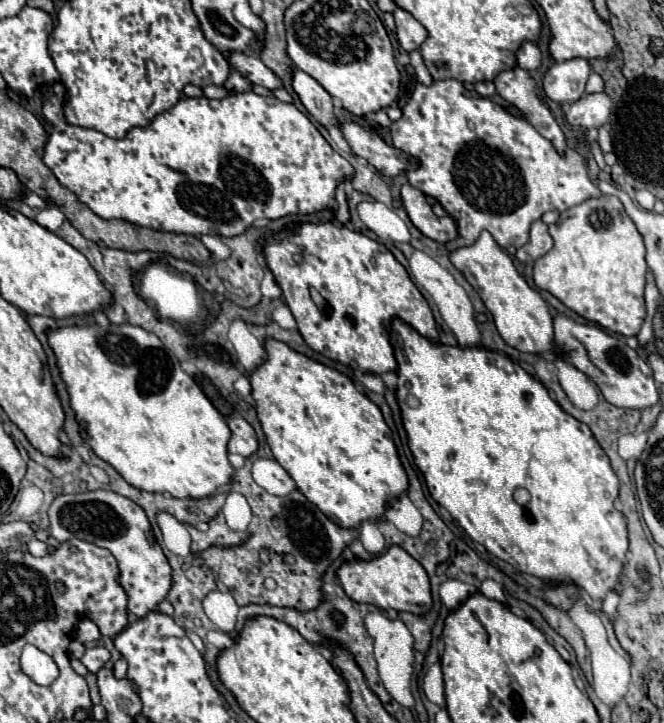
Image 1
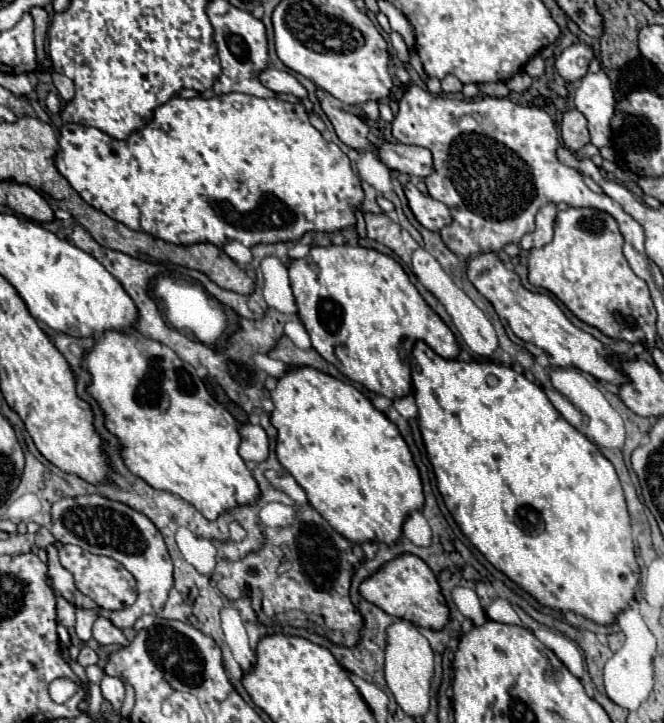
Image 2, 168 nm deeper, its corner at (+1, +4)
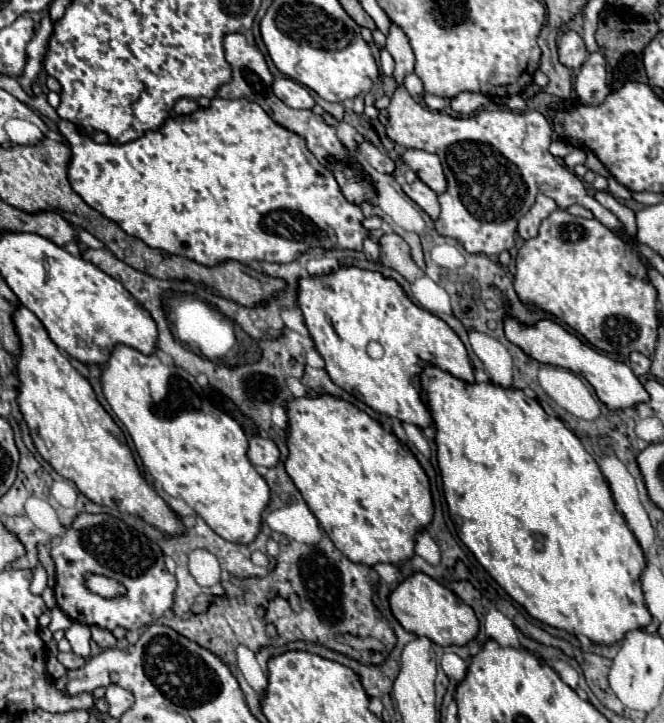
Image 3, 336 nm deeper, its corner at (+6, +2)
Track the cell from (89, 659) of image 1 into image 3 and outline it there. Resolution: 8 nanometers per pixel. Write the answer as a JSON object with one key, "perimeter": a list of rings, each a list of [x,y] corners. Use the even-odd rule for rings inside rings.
{"perimeter":[[[59,653],[57,659],[67,667],[67,669],[81,669],[85,665],[85,659],[75,653]]]}

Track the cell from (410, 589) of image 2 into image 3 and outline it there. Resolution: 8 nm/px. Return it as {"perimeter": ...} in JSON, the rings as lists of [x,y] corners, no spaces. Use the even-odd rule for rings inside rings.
{"perimeter":[[[421,571],[401,581],[387,599],[393,617],[403,625],[405,631],[429,637],[437,645],[465,645],[479,631],[473,609],[469,609],[457,595]]]}

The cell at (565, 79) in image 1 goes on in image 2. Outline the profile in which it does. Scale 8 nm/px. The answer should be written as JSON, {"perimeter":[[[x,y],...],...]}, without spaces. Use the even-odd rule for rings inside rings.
{"perimeter":[[[574,43],[556,57],[554,67],[564,81],[578,81],[588,73],[588,65],[592,57],[594,51],[588,43]]]}

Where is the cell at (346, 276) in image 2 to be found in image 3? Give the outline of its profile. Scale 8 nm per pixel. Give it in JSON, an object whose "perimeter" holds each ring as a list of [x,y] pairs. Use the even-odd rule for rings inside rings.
{"perimeter":[[[339,267],[337,271],[321,277],[301,277],[297,281],[297,305],[303,311],[303,321],[309,329],[315,349],[325,361],[325,371],[329,373],[329,377],[339,387],[343,387],[379,413],[397,417],[399,421],[409,421],[421,429],[433,423],[427,407],[419,399],[419,373],[425,365],[437,365],[439,369],[453,373],[453,377],[475,381],[465,345],[453,333],[453,329],[443,319],[415,305],[395,279],[385,277],[379,271],[367,271],[361,267]],[[371,341],[377,341],[385,349],[381,359],[371,359],[367,355],[367,345]]]}

